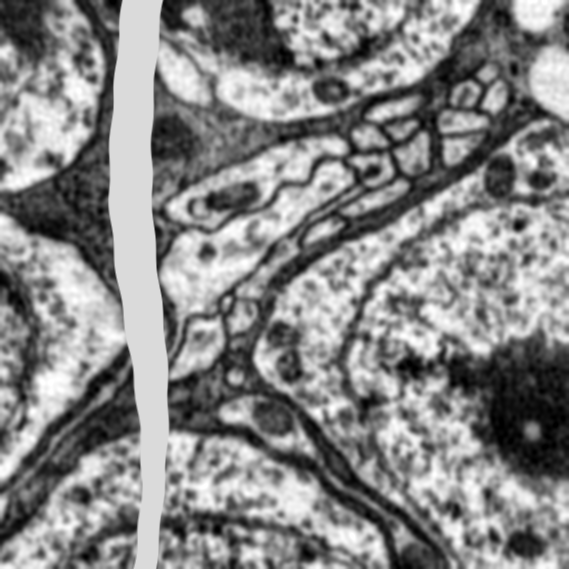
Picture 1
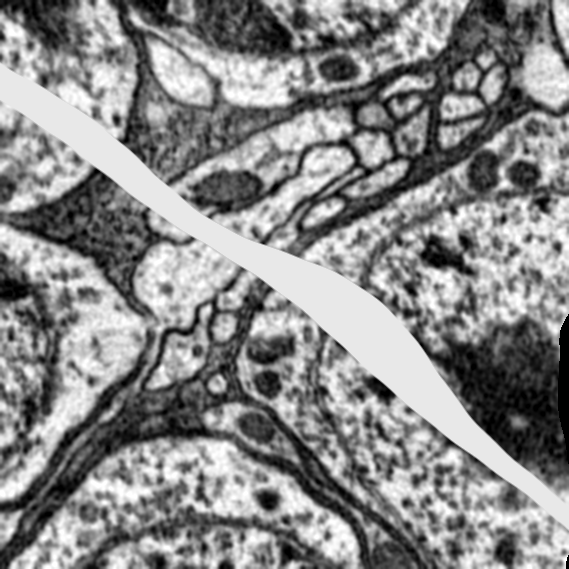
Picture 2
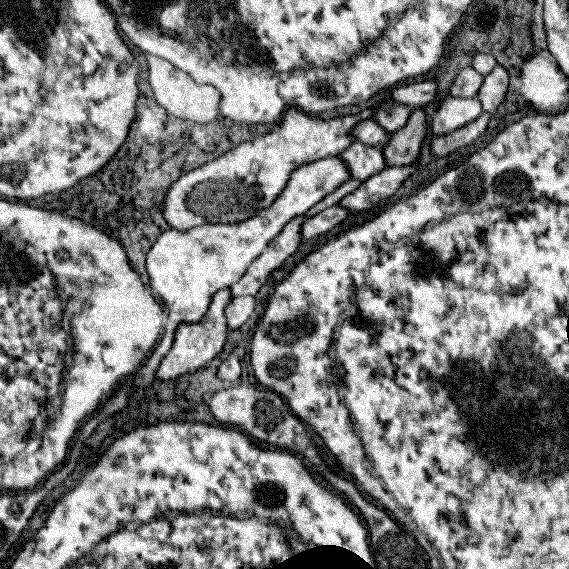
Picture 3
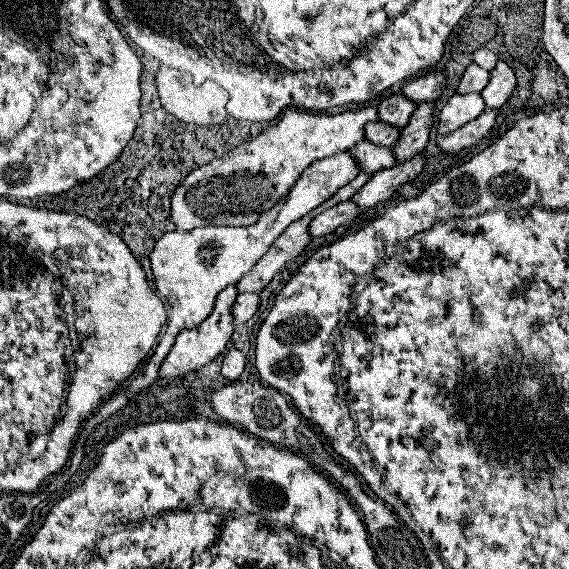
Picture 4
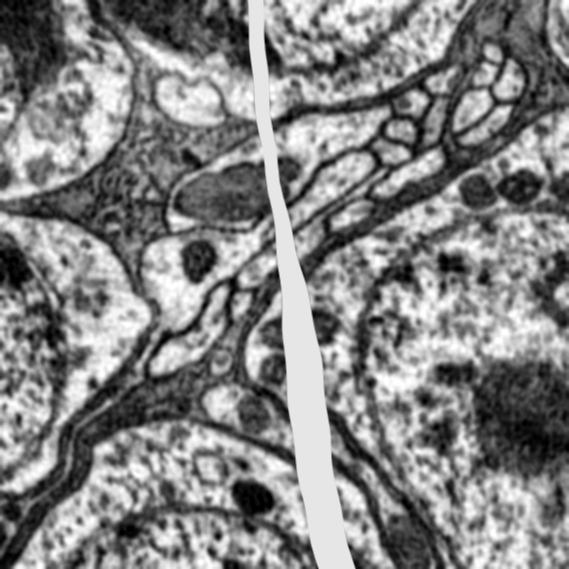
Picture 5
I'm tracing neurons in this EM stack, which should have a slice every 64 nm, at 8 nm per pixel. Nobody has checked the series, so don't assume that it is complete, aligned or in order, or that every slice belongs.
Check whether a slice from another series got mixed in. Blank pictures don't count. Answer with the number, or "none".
none

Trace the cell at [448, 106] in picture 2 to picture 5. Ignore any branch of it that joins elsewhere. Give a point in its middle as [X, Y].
[473, 106]

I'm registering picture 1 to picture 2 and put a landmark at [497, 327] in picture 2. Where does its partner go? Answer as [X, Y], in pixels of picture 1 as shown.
[511, 340]

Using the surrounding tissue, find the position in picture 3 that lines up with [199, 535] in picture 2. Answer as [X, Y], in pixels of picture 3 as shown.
[203, 530]

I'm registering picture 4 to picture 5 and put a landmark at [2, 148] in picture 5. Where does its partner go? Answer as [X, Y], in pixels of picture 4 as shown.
[22, 145]

